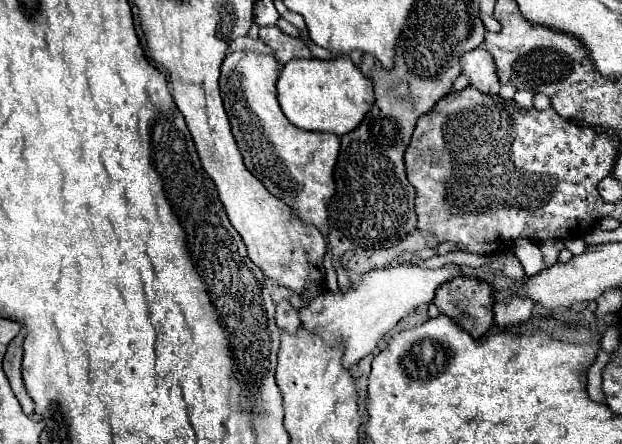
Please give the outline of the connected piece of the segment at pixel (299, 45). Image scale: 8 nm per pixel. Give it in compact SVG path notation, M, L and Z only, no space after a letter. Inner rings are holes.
M261 26L259 38L271 46L281 64L287 64L293 58L311 58L311 52L301 38L287 36L277 26Z

